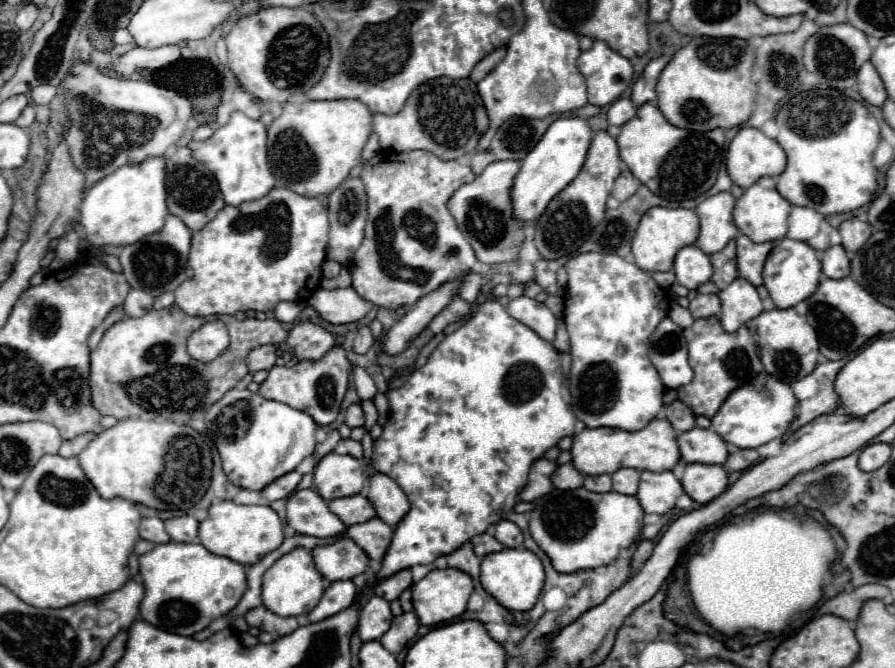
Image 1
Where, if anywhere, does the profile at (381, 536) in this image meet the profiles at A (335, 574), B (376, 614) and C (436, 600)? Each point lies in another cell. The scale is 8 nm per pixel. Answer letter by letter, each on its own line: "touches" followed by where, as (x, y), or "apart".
A: touches (359, 546)
B: apart
C: apart

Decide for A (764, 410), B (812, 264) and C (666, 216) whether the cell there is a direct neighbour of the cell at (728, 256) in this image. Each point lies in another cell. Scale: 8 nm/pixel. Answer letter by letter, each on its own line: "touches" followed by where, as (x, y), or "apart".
A: apart
B: apart
C: apart

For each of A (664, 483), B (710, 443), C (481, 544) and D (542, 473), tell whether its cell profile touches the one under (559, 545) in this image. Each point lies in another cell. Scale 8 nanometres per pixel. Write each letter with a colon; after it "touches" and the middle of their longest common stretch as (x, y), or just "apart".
A: touches (640, 504)
B: apart
C: apart
D: touches (544, 494)

